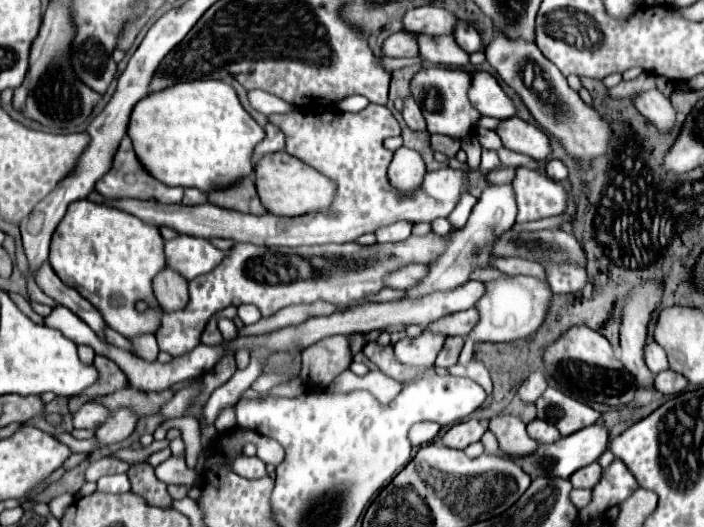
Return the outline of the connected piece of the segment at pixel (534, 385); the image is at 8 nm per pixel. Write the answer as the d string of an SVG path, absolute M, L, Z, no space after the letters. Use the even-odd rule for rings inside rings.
M532 372L530 378L518 390L522 404L534 404L536 398L540 398L540 394L546 390L546 386L546 376L542 372Z

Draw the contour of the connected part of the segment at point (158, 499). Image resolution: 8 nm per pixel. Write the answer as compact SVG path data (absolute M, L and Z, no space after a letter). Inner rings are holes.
M148 462L134 464L128 470L128 478L132 482L132 492L142 496L152 506L166 506L170 508L170 494L166 492L166 484L160 482L154 474L154 468Z

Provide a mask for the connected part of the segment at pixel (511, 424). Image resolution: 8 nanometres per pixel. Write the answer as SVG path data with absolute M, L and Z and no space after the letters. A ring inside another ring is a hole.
M496 416L490 420L490 430L496 434L500 450L512 458L532 454L538 446L536 440L526 436L526 424L518 416Z

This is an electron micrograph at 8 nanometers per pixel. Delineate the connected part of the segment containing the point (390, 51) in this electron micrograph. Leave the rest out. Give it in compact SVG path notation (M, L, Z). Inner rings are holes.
M400 30L396 34L390 34L386 40L384 40L384 46L382 46L382 54L384 56L390 56L390 58L412 58L412 56L418 56L418 44L416 40L412 38L410 32L406 30Z

